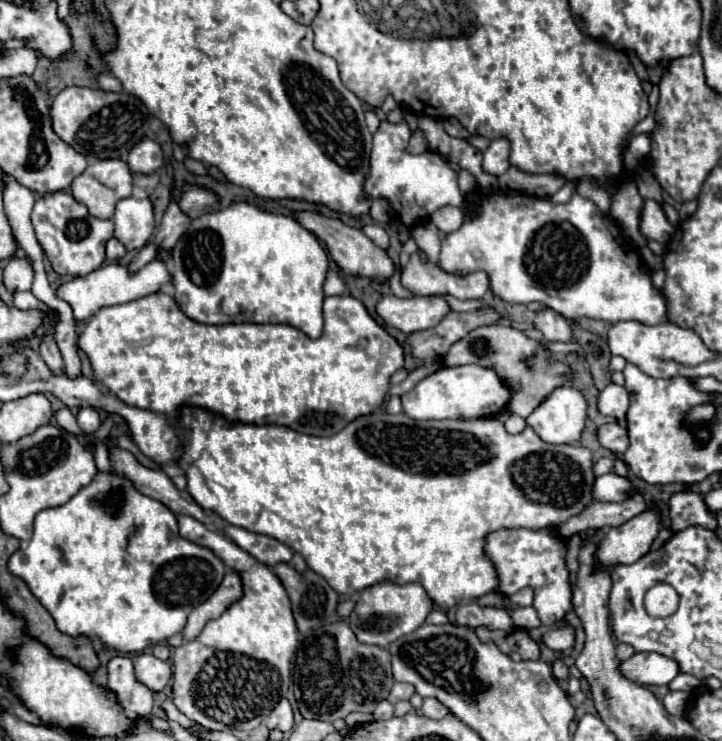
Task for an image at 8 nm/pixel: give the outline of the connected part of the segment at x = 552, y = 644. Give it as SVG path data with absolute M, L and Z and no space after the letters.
M556 628L542 636L542 642L552 650L568 650L574 646L574 632L570 628Z

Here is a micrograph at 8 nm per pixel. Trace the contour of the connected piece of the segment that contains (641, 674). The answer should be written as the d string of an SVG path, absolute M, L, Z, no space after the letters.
M638 652L622 662L622 672L626 678L644 686L666 686L680 674L680 666L662 654Z

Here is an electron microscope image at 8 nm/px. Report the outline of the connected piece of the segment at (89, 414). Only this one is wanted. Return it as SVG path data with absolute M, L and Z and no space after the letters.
M80 408L76 420L78 420L80 430L86 432L86 434L94 434L94 432L100 428L100 416L98 416L98 412L92 410L92 408Z

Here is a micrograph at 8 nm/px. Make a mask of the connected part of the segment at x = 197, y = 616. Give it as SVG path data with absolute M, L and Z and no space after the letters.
M228 570L228 574L224 576L222 584L218 586L218 590L200 606L196 606L190 616L188 616L188 624L184 626L184 636L186 642L194 640L200 630L206 626L208 620L218 618L224 610L228 610L230 604L238 602L244 596L244 586L242 586L242 578L240 572L236 570Z

